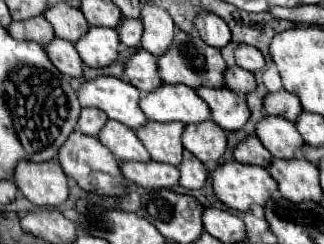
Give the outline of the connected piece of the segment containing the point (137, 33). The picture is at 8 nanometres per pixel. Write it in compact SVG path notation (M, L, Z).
M124 18L122 24L118 26L118 34L120 34L122 44L126 44L130 48L138 48L140 46L142 32L144 32L142 20L128 20L128 18Z

